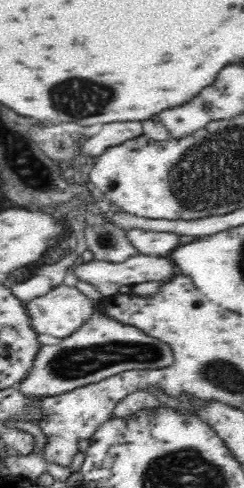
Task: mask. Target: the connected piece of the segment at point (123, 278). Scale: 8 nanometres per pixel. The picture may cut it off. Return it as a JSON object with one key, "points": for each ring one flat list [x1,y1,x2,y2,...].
{"points":[[145,254,129,257,129,259,123,261,123,263,107,263,106,261,93,259,92,261,75,265,73,273,77,279,84,280,95,286,103,297,118,294,119,288,123,287,123,285,133,286,139,283,146,283,147,281,165,283,173,280,177,275,183,275,183,273,180,273,179,271,179,266,177,266,169,256,155,257]]}

